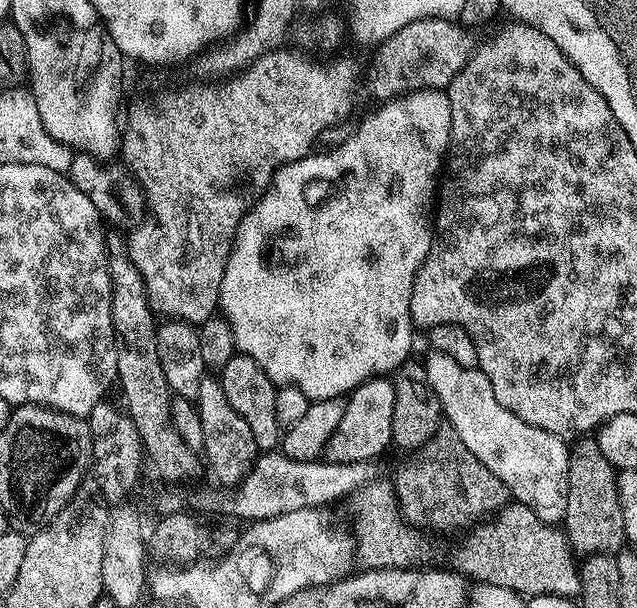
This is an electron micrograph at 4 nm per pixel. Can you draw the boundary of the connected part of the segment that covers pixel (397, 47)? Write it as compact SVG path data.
M416 19L399 29L382 43L376 44L369 63L369 87L378 101L400 99L413 91L439 91L448 88L452 79L467 65L473 55L474 32L470 28L447 19Z

